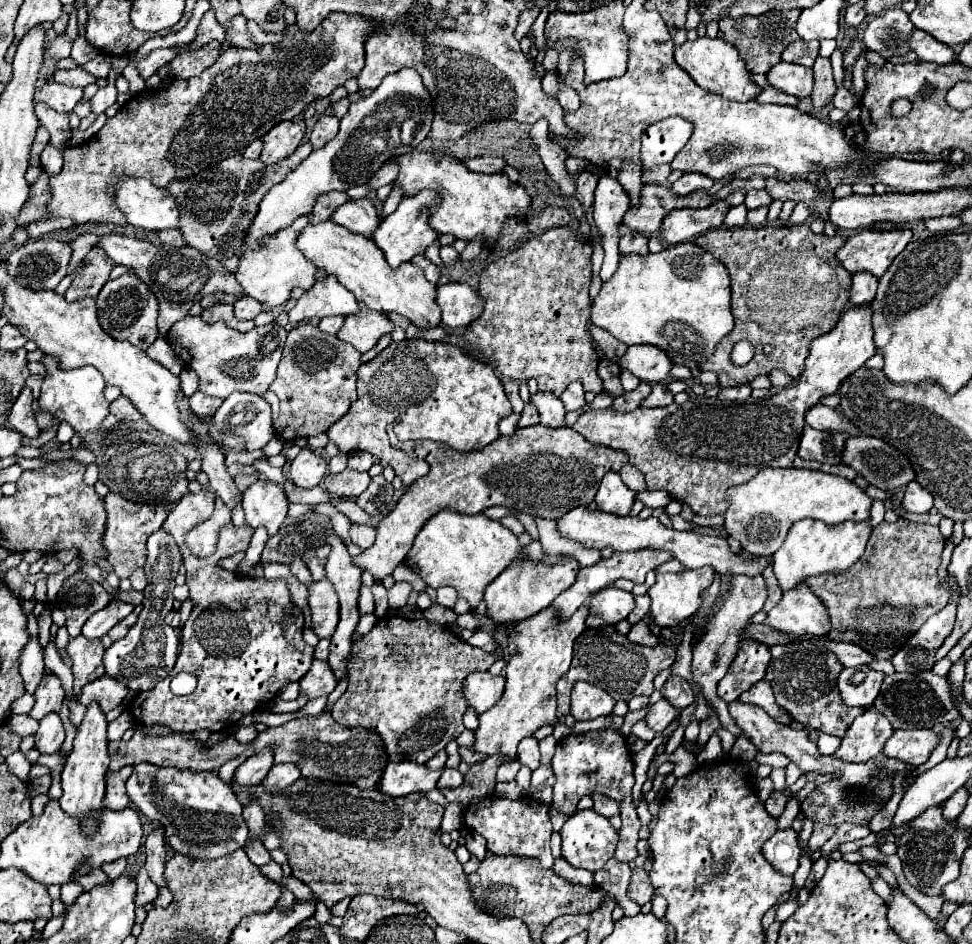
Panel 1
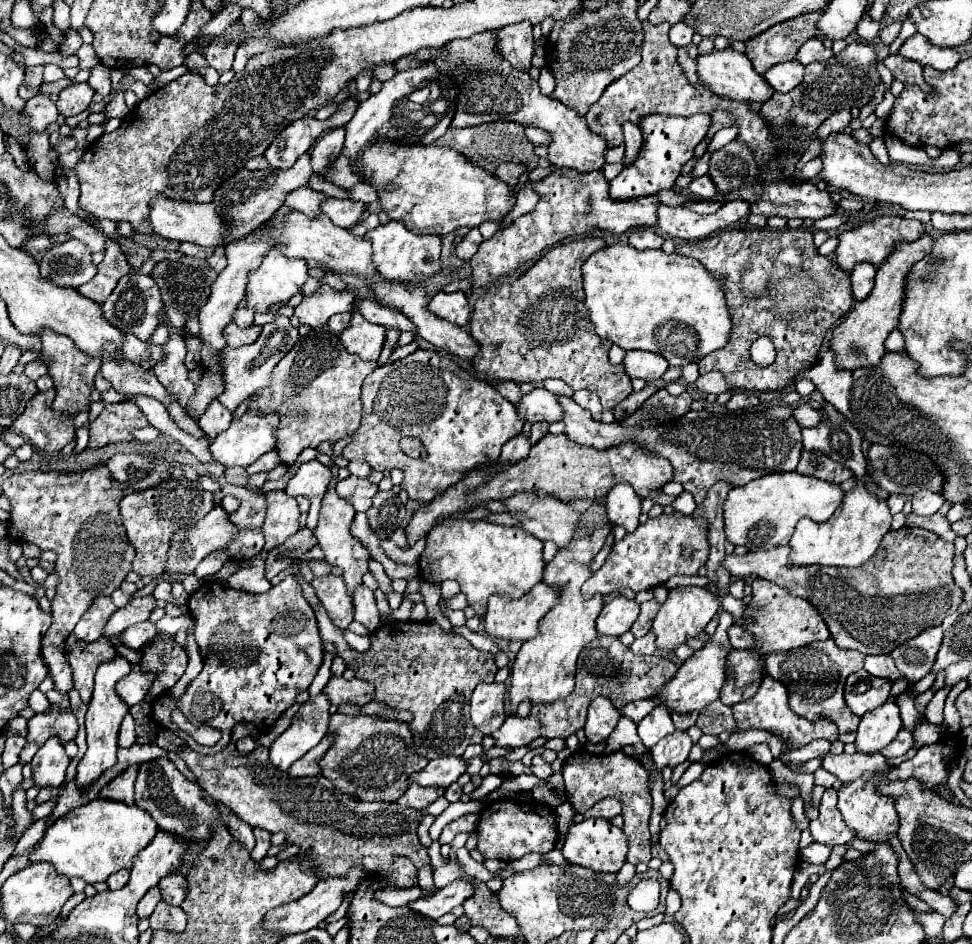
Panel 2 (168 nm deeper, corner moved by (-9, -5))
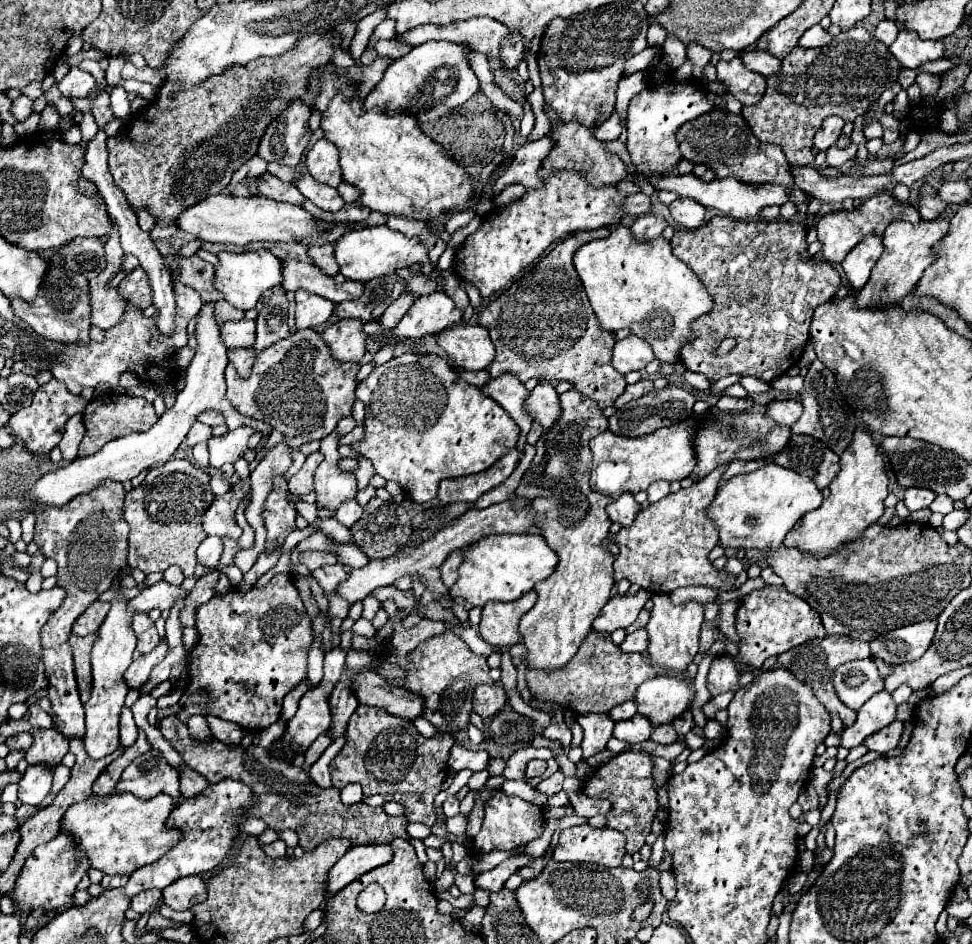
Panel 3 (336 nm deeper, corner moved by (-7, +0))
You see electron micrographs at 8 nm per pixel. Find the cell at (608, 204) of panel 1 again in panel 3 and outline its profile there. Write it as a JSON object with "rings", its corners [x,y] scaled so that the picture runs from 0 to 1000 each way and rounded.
{"rings":[[[693,88],[689,92],[663,94],[648,107],[644,156],[646,156],[648,168],[650,168],[650,175],[654,181],[650,185],[646,185],[646,190],[650,190],[650,188],[658,188],[663,192],[679,190],[698,175],[698,171],[702,168],[700,154],[695,149],[698,137],[704,130],[714,128],[716,124],[720,124],[733,115],[733,109],[728,107],[726,99],[722,99],[722,96],[724,96],[722,90],[718,90],[718,88]]]}

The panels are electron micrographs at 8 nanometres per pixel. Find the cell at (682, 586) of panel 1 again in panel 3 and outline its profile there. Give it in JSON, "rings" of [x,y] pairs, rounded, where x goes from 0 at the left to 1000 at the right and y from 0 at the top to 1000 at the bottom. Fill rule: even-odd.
{"rings":[[[685,628],[671,630],[671,637],[673,637],[671,651],[664,664],[668,674],[666,692],[676,708],[677,715],[688,713],[688,709],[706,711],[708,702],[718,692],[718,673],[720,673],[720,664],[724,660],[724,641],[718,637],[693,641]],[[710,647],[712,647],[712,651],[706,651]]]}

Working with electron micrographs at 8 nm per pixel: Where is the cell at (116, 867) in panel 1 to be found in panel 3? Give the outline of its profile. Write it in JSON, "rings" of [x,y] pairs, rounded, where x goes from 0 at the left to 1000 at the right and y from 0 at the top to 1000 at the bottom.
{"rings":[[[107,927],[103,938],[105,942],[119,942],[119,940],[128,940],[130,933],[132,933],[132,927]]]}

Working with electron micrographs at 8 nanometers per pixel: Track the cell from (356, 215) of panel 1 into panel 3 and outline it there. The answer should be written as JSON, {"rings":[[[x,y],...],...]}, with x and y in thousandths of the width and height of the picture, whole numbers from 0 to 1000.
{"rings":[[[315,176],[313,181],[311,181],[311,190],[309,190],[309,192],[302,192],[302,196],[309,200],[309,204],[311,204],[315,211],[319,211],[319,213],[321,213],[325,219],[329,219],[331,224],[346,226],[346,224],[350,224],[350,221],[356,217],[344,198],[323,192],[321,185],[317,183]]]}

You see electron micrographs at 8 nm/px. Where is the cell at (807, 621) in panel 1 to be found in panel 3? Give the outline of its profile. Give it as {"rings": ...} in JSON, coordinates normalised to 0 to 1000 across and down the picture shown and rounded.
{"rings":[[[786,620],[767,630],[757,647],[757,668],[761,673],[761,692],[757,698],[759,709],[763,704],[782,709],[790,696],[798,696],[819,683],[850,673],[844,651],[829,637],[798,620]]]}

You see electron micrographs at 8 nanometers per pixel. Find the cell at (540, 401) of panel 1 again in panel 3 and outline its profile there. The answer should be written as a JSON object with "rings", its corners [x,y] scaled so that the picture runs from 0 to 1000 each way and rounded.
{"rings":[[[514,397],[506,401],[500,410],[496,410],[496,414],[504,418],[508,425],[512,425],[512,429],[519,431],[525,438],[525,442],[533,448],[533,452],[537,454],[537,461],[531,474],[537,478],[541,469],[541,459],[545,457],[545,450],[549,446],[549,442],[539,433],[539,425],[545,414],[537,406],[533,406],[533,401],[527,397]]]}

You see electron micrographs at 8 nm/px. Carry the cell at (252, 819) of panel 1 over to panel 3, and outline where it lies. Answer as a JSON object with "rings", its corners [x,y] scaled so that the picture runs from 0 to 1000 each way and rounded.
{"rings":[[[286,889],[286,891],[282,891],[282,893],[276,893],[276,895],[272,895],[270,899],[272,899],[272,904],[274,904],[276,908],[290,908],[290,906],[294,906],[294,893],[292,893],[290,889]]]}

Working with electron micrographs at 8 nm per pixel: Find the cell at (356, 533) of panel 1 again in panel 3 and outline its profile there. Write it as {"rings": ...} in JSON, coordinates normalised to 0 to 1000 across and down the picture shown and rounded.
{"rings":[[[362,529],[360,533],[352,533],[352,537],[346,541],[344,548],[346,548],[352,556],[362,558],[362,556],[370,550],[370,546],[372,546],[372,537]]]}

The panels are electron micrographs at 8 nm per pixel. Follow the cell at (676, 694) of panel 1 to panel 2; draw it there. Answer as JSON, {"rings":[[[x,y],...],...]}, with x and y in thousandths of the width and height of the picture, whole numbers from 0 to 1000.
{"rings":[[[710,754],[710,756],[698,756],[698,758],[691,758],[691,765],[698,773],[708,773],[710,769],[716,767],[716,761],[718,761],[718,754]]]}

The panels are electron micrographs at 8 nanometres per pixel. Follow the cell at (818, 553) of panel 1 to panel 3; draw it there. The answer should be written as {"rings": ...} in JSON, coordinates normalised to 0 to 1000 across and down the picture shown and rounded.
{"rings":[[[881,454],[874,474],[864,484],[864,495],[864,501],[854,512],[854,524],[840,541],[829,543],[823,554],[813,560],[807,571],[809,579],[819,579],[827,588],[846,592],[860,586],[870,575],[887,569],[887,565],[909,546],[909,529],[914,526],[909,482],[903,478],[903,471],[889,454]]]}

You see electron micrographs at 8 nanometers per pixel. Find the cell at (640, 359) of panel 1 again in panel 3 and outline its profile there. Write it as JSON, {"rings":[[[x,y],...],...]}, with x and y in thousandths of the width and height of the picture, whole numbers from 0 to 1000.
{"rings":[[[652,355],[640,359],[632,365],[630,387],[642,397],[648,393],[660,393],[671,380],[673,380],[671,368]]]}

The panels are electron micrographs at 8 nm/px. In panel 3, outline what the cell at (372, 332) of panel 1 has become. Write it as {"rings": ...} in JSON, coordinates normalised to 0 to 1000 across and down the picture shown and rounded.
{"rings":[[[350,338],[331,351],[344,380],[368,385],[374,378],[379,355],[372,351],[372,346],[372,338]]]}

